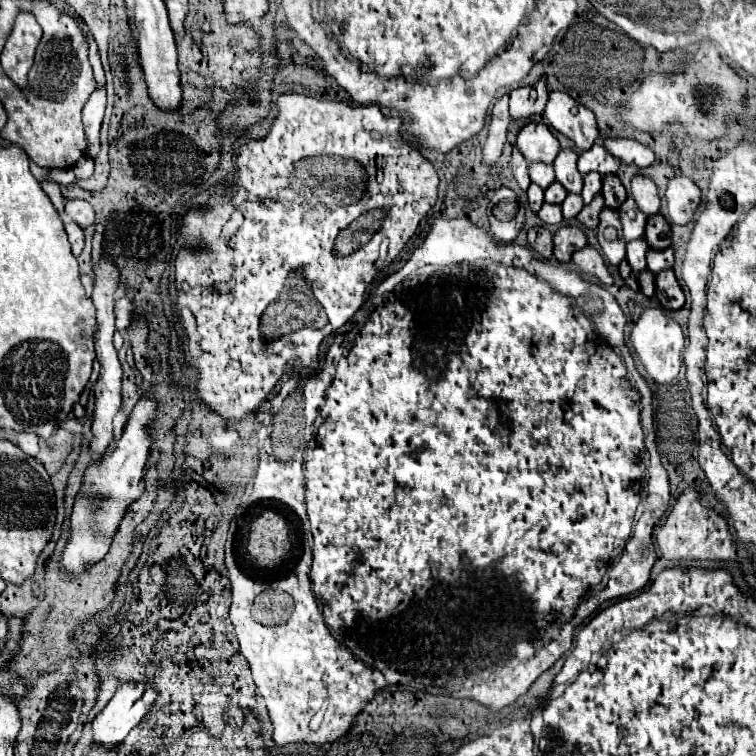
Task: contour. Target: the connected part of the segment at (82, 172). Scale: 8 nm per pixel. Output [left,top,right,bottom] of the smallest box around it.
[73,156,94,180]

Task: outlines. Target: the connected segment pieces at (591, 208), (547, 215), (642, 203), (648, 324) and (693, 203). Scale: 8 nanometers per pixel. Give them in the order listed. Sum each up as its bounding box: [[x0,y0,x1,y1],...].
[[576,194,604,230],[538,204,562,224],[630,176,660,216],[630,308,684,386],[666,176,700,224]]

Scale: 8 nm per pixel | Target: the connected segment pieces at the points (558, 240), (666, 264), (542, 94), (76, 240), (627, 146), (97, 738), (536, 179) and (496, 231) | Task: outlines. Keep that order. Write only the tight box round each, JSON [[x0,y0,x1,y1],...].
[[554,226,586,264],[648,250,674,274],[510,80,548,120],[66,222,84,256],[604,138,654,170],[92,684,156,750],[530,164,556,190],[488,212,518,242]]

